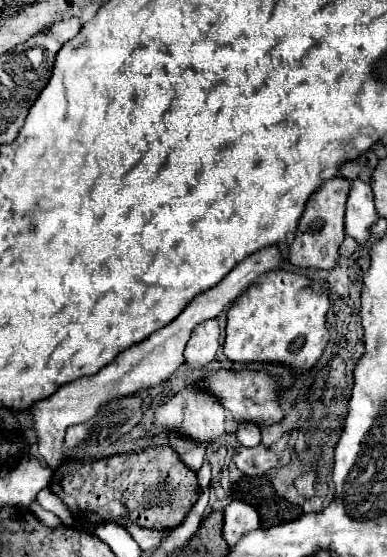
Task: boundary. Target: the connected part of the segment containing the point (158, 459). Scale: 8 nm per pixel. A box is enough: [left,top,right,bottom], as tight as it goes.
[50,445,200,529]

